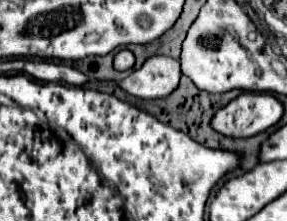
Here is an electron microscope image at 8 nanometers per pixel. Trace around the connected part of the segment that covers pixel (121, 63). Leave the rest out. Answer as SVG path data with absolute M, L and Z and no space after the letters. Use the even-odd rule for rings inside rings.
M121 49L117 55L115 55L115 61L113 61L113 67L117 71L125 71L125 69L131 69L135 65L135 55L129 51L129 49Z

